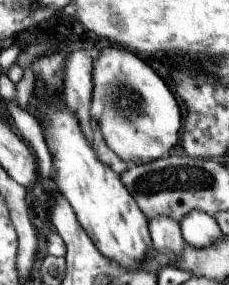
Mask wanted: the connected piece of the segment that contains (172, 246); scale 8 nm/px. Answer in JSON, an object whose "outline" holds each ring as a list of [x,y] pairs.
{"outline":[[[156,216],[149,221],[153,246],[166,254],[168,258],[178,258],[184,246],[183,238],[176,220],[170,216]]]}

